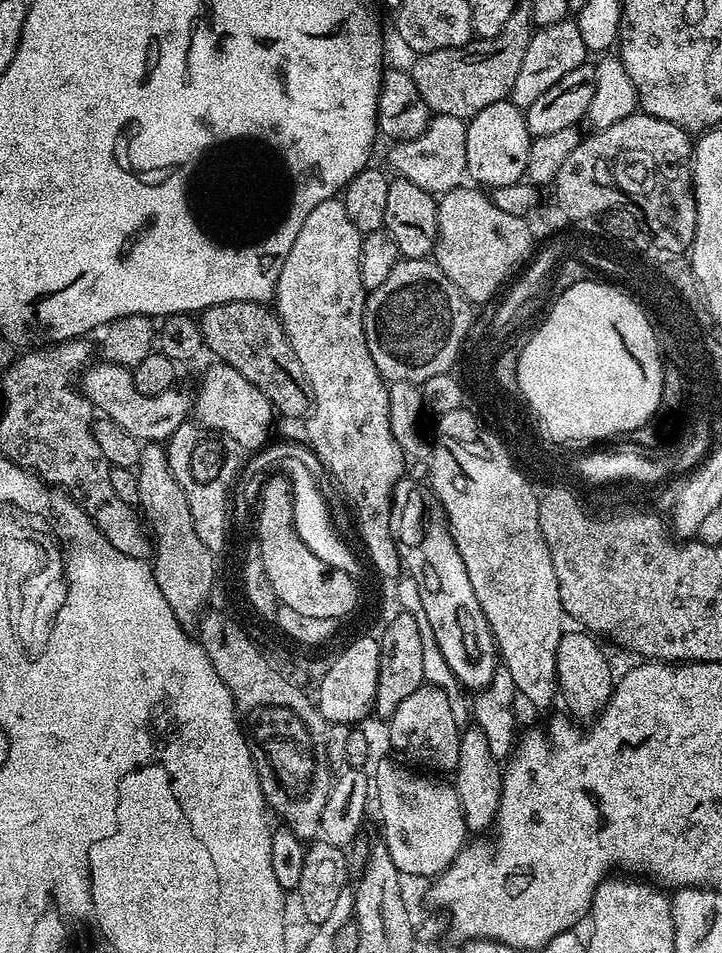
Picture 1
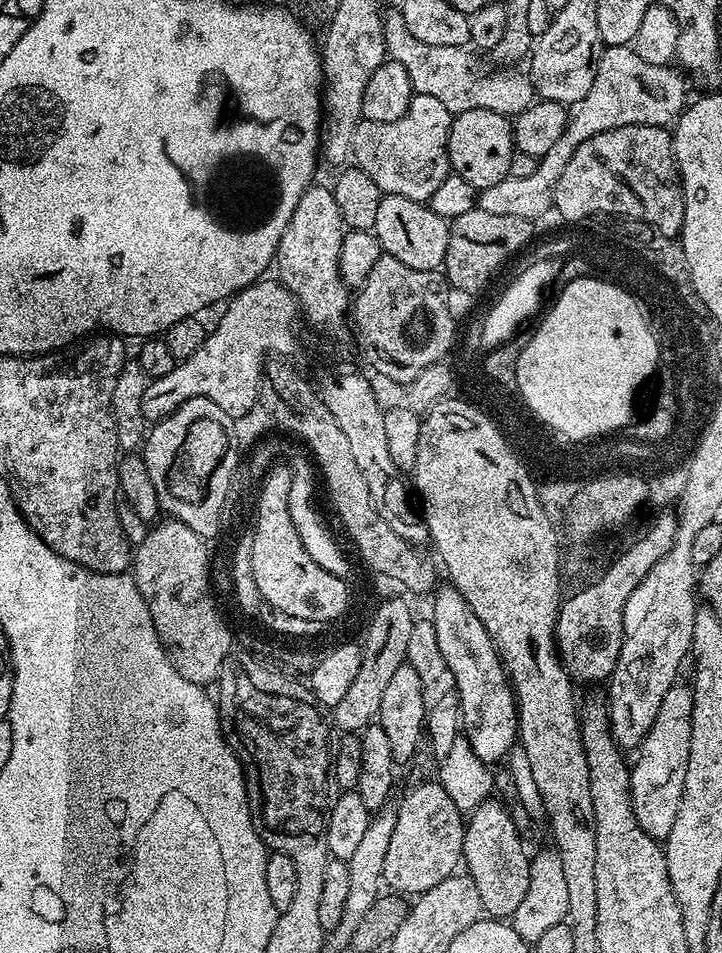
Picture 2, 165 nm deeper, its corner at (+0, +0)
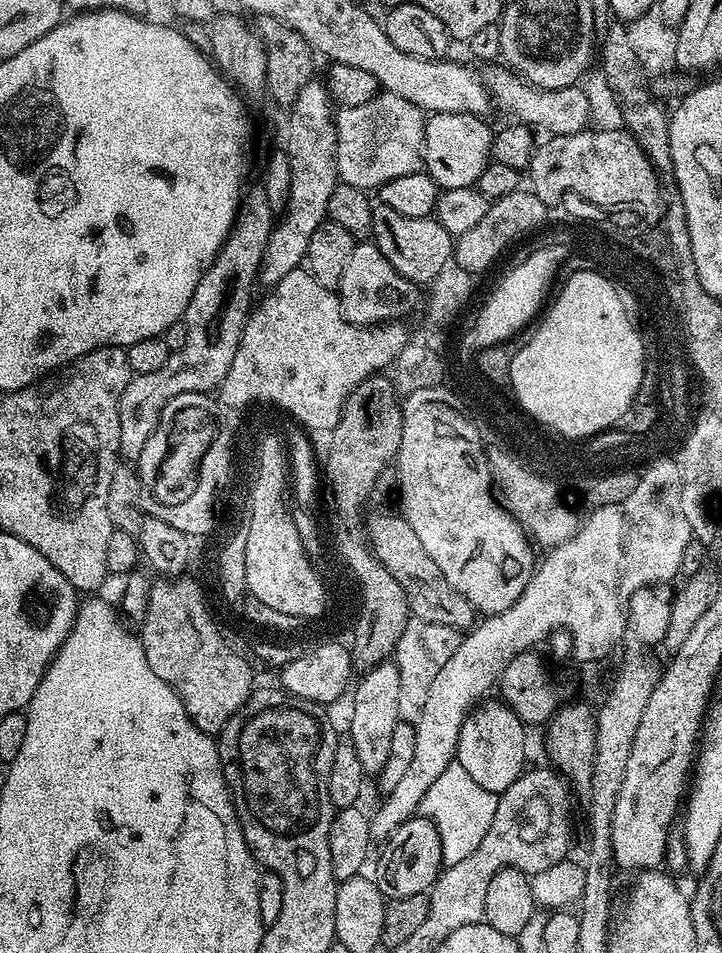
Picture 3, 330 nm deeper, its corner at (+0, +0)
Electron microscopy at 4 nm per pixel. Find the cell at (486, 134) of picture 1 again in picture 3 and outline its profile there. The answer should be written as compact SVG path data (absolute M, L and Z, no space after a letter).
M433 112L424 122L423 167L441 189L473 187L492 160L492 133L484 116L469 112Z

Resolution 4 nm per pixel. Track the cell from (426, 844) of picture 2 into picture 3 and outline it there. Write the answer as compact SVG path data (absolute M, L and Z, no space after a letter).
M415 814L402 822L402 826L398 826L398 830L388 837L383 848L384 853L380 856L380 865L374 871L374 879L386 898L402 899L407 895L427 893L442 871L444 859L438 830L434 822L422 815Z

